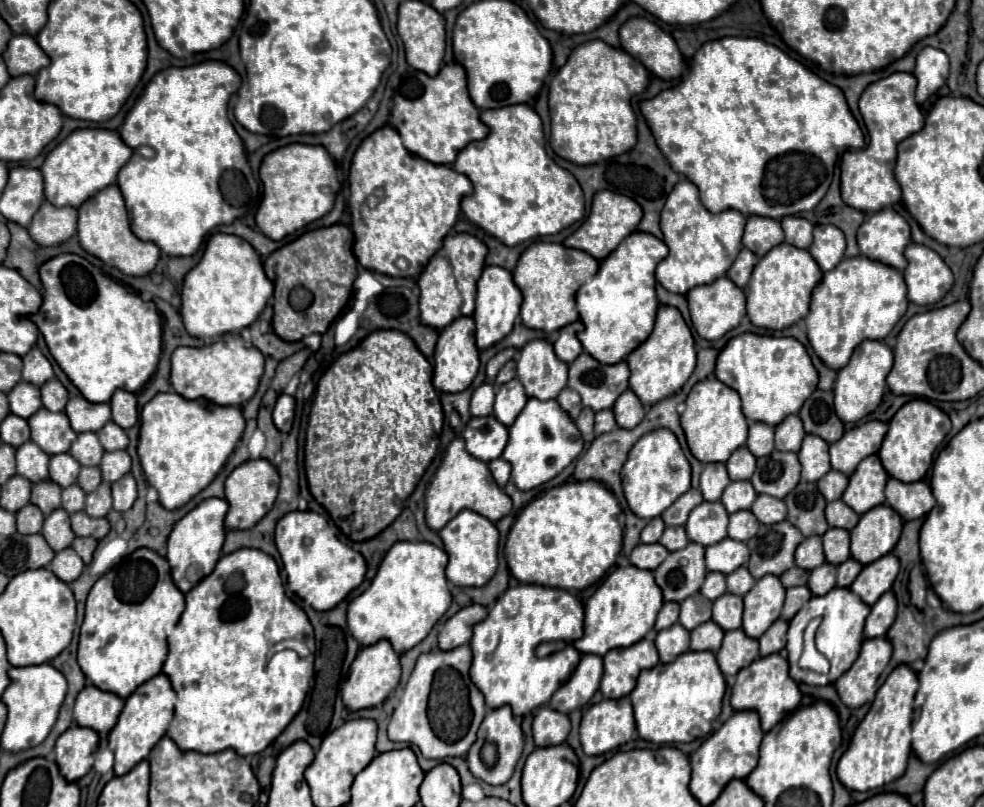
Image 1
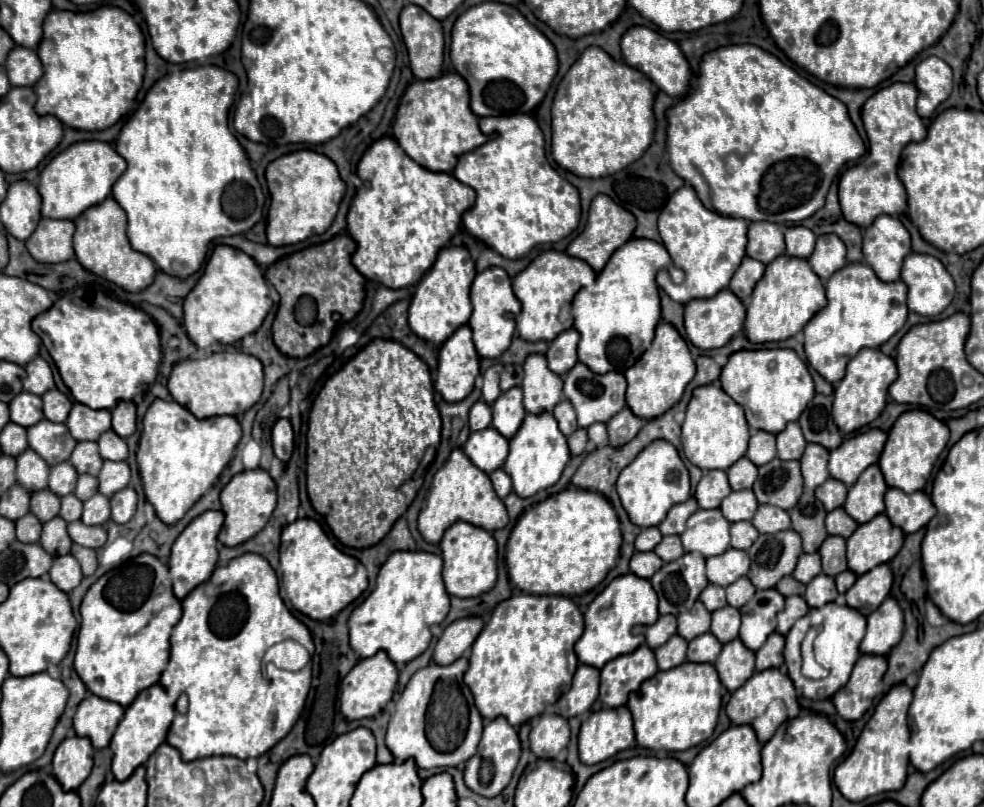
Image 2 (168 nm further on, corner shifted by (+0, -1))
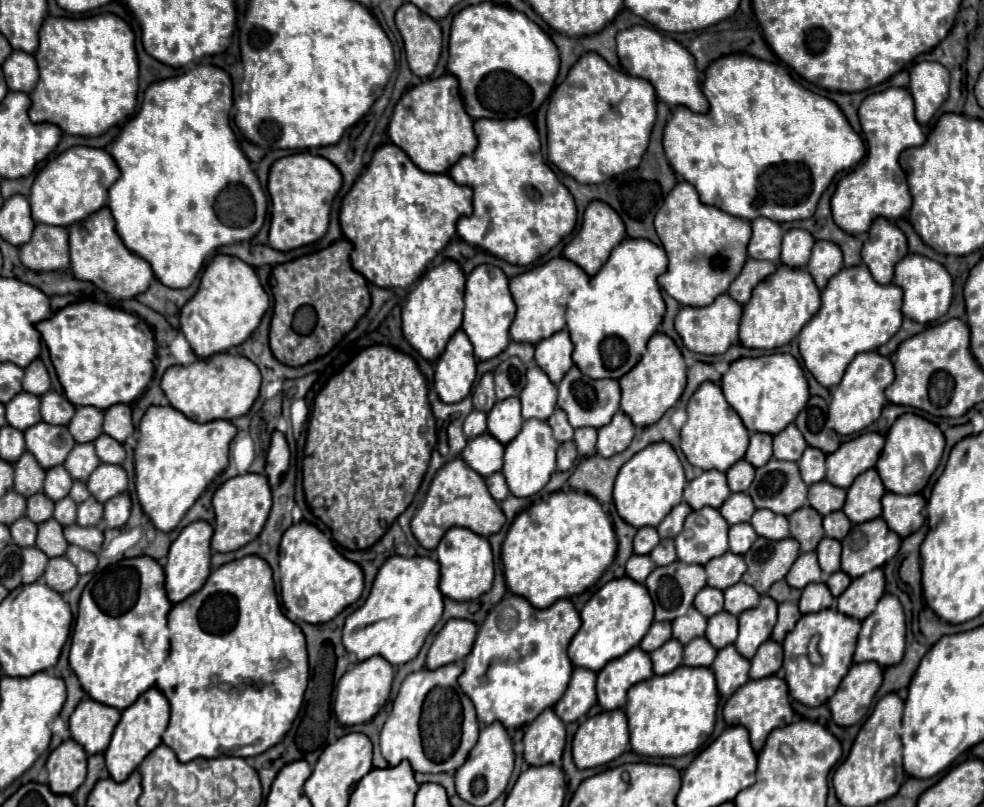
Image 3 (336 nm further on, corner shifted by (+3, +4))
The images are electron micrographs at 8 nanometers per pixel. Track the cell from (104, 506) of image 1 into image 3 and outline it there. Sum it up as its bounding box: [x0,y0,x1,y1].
[76,498,104,526]

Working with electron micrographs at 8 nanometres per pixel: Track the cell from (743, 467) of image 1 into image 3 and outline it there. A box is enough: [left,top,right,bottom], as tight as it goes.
[726,460,754,492]

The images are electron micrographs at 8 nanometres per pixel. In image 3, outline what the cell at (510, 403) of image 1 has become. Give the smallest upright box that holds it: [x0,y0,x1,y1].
[488,398,522,444]

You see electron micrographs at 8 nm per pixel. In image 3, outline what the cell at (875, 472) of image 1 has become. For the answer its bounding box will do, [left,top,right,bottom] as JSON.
[842,468,886,524]

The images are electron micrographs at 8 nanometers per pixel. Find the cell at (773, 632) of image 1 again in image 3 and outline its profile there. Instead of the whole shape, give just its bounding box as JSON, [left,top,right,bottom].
[750,640,782,680]

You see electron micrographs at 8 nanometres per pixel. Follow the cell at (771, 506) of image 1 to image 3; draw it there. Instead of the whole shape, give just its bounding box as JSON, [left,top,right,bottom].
[750,510,790,540]

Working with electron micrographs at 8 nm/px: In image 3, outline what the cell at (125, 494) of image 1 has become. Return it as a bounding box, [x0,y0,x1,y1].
[104,494,130,528]

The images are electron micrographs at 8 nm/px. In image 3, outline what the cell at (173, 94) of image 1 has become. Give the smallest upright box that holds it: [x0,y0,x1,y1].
[108,64,268,288]

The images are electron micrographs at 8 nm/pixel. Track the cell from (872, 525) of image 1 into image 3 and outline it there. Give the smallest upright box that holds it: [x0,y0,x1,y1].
[842,518,900,578]

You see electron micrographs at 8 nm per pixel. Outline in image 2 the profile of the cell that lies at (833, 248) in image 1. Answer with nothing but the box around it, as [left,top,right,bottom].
[809,235,845,283]

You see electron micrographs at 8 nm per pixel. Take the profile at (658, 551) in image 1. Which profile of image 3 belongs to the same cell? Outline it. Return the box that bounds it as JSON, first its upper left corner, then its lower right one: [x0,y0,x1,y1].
[626,554,654,582]

